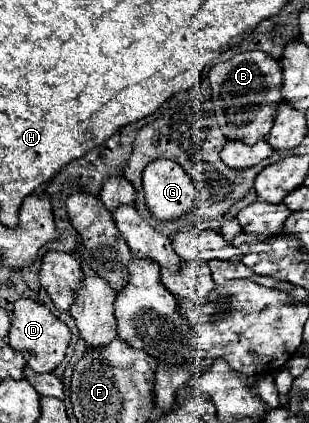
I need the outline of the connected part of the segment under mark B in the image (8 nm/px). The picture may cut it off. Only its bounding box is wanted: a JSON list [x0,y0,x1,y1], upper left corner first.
[209,51,281,145]

